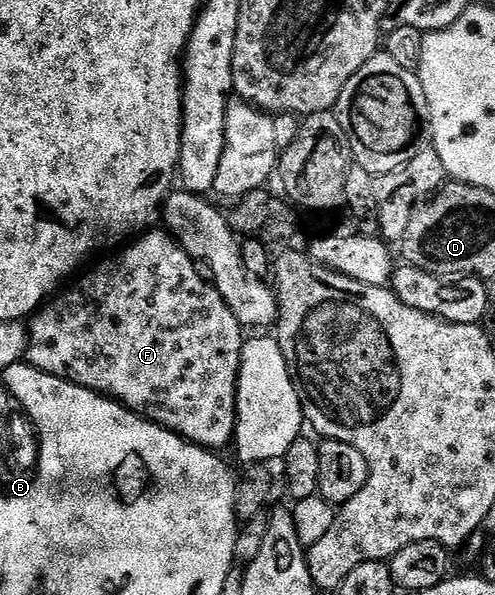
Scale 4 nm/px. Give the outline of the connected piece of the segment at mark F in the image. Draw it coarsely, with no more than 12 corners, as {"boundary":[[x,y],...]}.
{"boundary":[[147,230],[29,316],[25,362],[218,453],[244,328]]}

